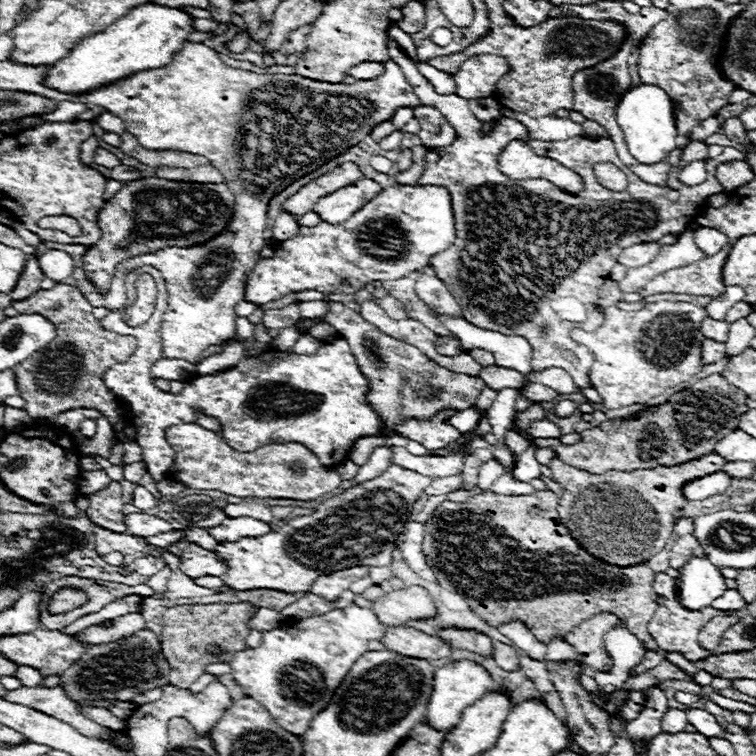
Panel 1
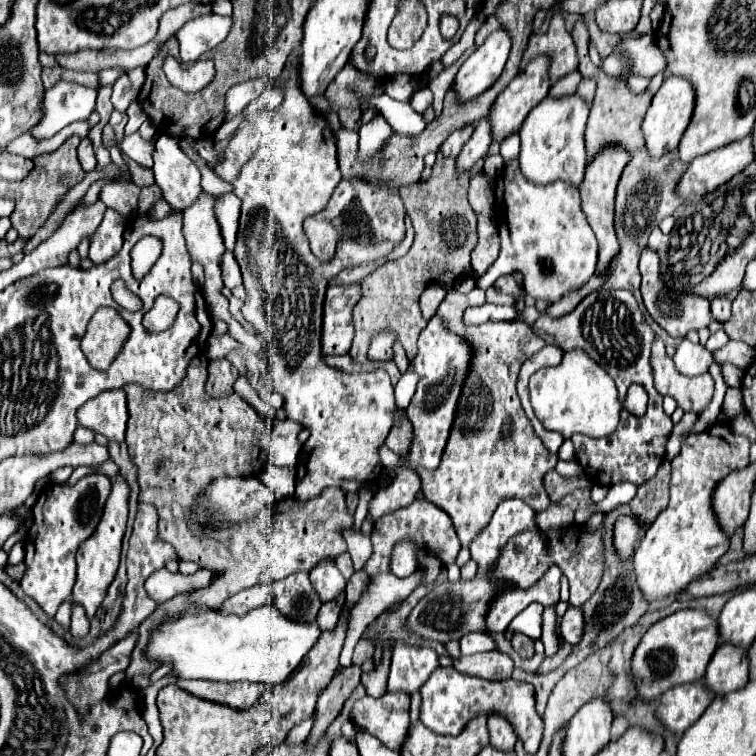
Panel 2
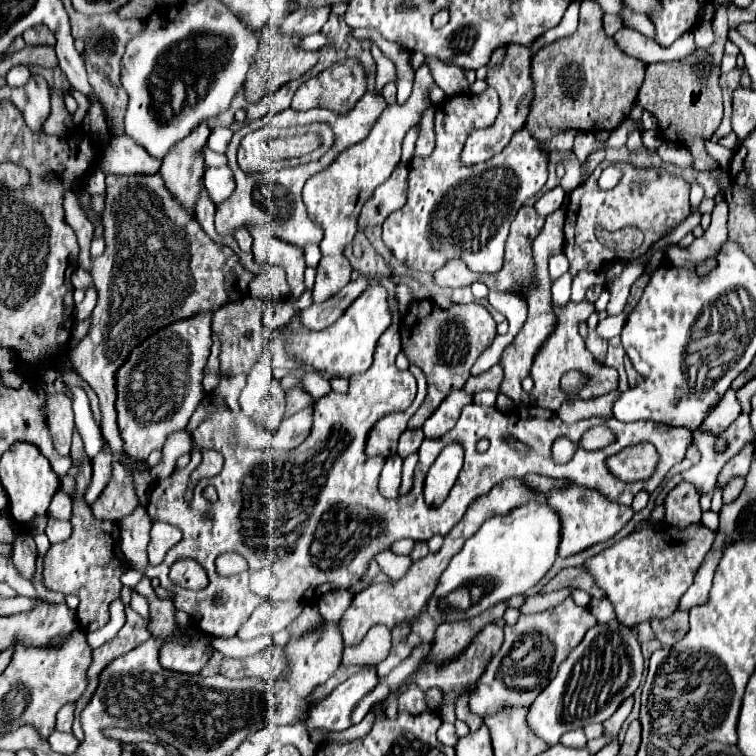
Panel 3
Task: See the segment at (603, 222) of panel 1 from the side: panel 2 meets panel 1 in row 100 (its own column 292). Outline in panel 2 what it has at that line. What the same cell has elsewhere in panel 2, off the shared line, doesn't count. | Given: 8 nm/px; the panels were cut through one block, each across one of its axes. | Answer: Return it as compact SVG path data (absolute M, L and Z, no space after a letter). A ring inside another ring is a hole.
M273 420L270 434L270 454L272 464L296 464L300 454L300 440L298 440L300 424L292 420Z

